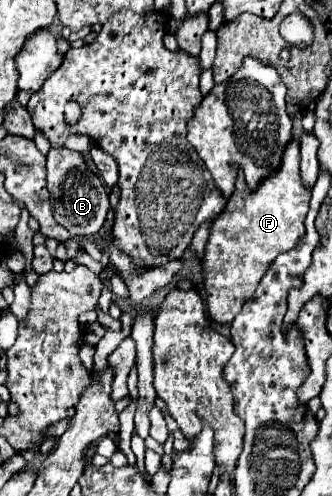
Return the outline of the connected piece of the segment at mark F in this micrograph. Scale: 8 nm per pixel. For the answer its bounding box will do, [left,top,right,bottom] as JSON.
[203,139,311,323]

